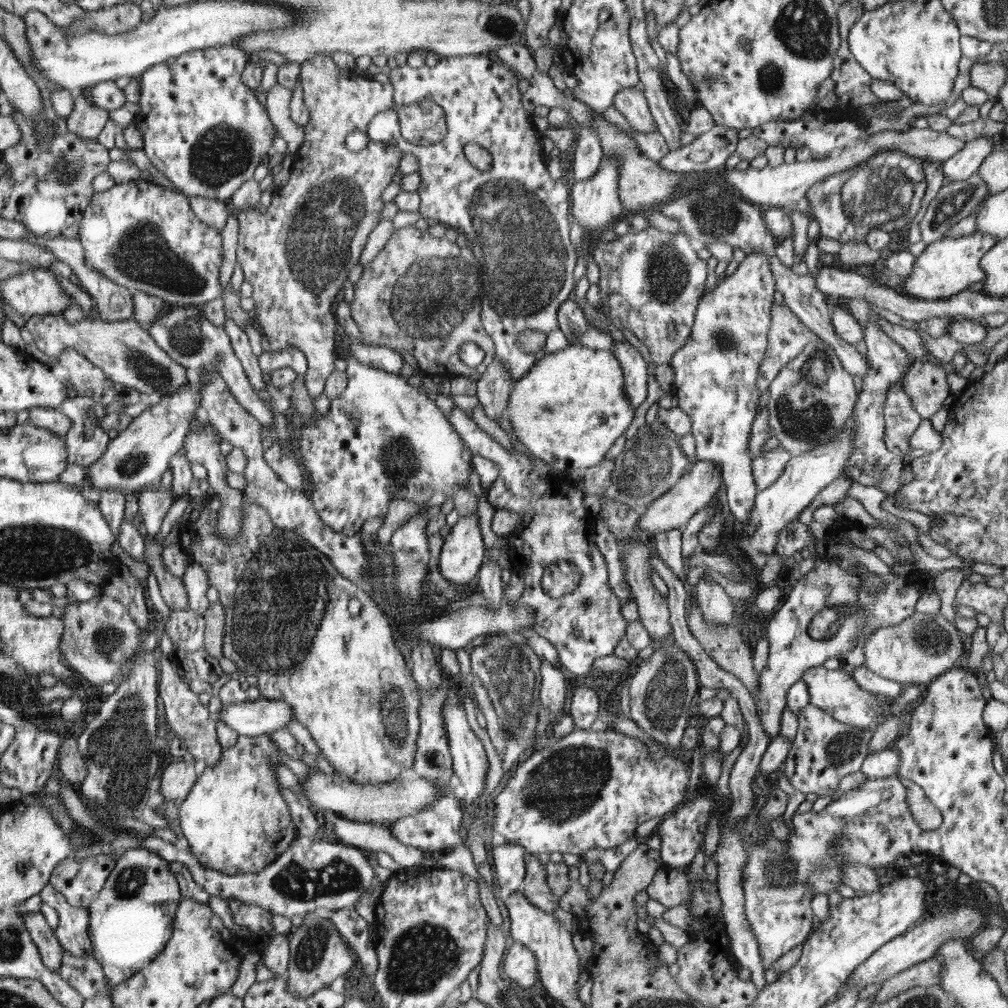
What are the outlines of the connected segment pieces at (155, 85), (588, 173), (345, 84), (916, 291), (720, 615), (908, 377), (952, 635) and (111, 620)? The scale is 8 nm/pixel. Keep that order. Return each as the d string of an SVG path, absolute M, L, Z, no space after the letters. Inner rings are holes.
M228 43L220 47L193 50L179 57L152 65L141 76L140 112L136 117L142 132L141 148L150 164L162 172L178 191L187 196L198 196L227 202L244 182L252 179L260 156L270 154L274 128L268 122L266 106L262 106L254 92L240 80L246 66L246 52Z
M587 127L577 128L577 139L575 142L574 160L572 160L572 172L576 181L592 177L602 166L605 160L600 135L598 131Z
M316 55L301 64L300 82L304 89L304 104L311 115L308 123L301 126L305 138L293 156L290 179L278 190L280 198L272 198L270 206L263 212L244 210L235 212L235 215L240 224L237 259L245 281L252 285L254 324L268 338L267 347L272 351L291 345L305 354L308 366L304 374L305 386L313 400L324 393L328 377L337 371L340 338L345 333L340 310L336 307L344 298L344 282L352 282L352 268L364 262L364 250L368 250L372 234L380 230L380 222L385 220L382 218L382 192L401 176L398 164L404 153L400 147L386 148L382 141L372 139L359 151L346 147L346 136L350 132L366 132L373 117L393 109L395 88L392 84L380 84L358 75L353 69L342 69L332 57L324 55Z
M974 233L960 238L942 237L939 241L926 245L926 249L916 257L910 275L904 280L904 292L908 297L920 300L943 300L958 294L974 282L984 280L986 274L980 268L980 259L996 245L996 238Z
M710 574L702 576L695 590L695 600L702 609L704 621L724 625L732 624L735 602L726 595L724 588Z
M912 360L904 373L904 392L922 420L929 420L943 408L943 402L954 393L952 377L942 365L929 361Z
M914 611L908 619L900 622L895 627L877 628L864 644L864 666L882 678L899 682L903 686L920 685L926 687L934 678L954 668L953 664L962 654L962 642L966 641L966 635L960 632L950 620L944 617L944 612L932 616Z
M104 594L86 602L71 601L62 610L64 634L60 650L68 666L92 684L116 681L122 664L135 654L142 638L130 611L118 599Z

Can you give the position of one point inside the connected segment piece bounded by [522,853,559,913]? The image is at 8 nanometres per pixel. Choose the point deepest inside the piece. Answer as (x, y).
(536, 890)

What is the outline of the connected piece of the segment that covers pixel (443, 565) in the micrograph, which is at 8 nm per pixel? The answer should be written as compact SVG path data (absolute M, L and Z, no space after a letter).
M477 514L460 516L443 540L438 574L450 585L467 585L479 574L486 550Z

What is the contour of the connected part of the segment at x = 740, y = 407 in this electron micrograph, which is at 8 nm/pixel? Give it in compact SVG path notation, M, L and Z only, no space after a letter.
M746 254L734 274L717 282L717 286L711 288L708 294L702 294L692 333L683 348L676 350L670 362L675 372L672 390L678 398L677 406L692 420L691 434L696 438L696 459L711 461L721 467L722 484L727 487L724 495L726 511L730 517L736 517L743 524L748 521L748 514L751 514L758 496L747 443L750 442L752 420L758 406L756 385L759 385L760 365L766 354L766 336L770 336L771 332L770 306L774 300L774 287L776 278L772 276L768 254Z

